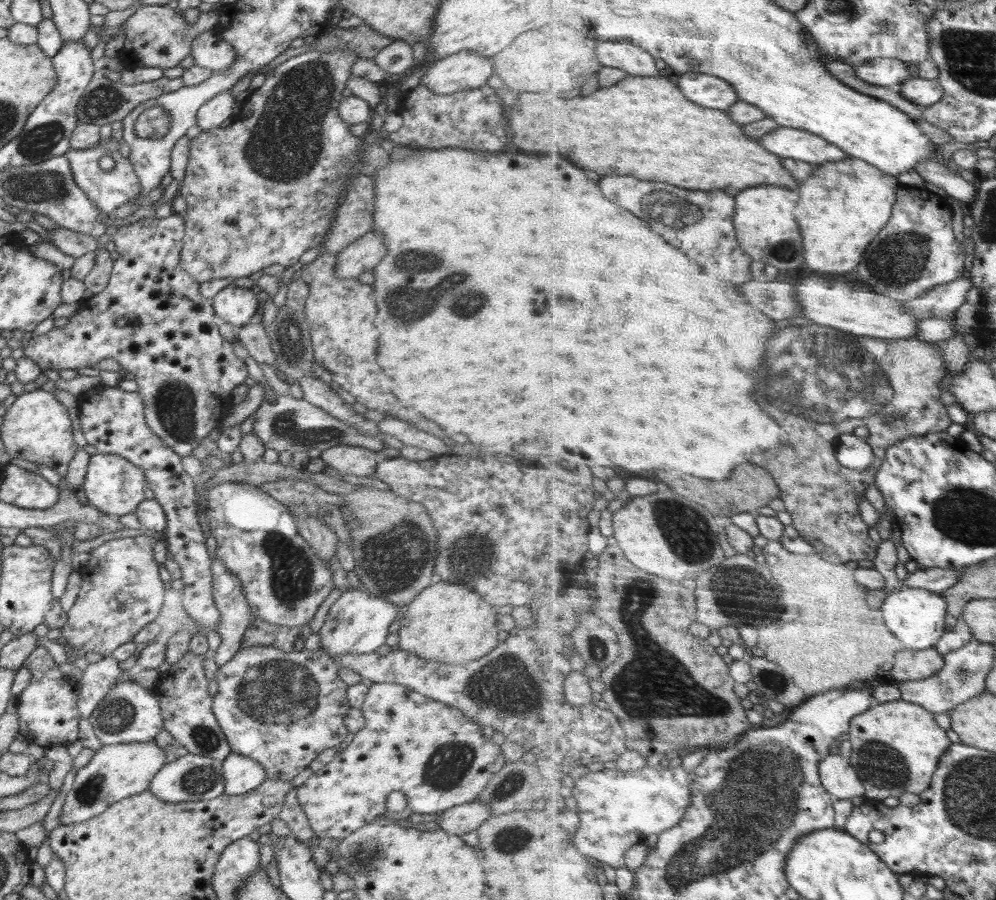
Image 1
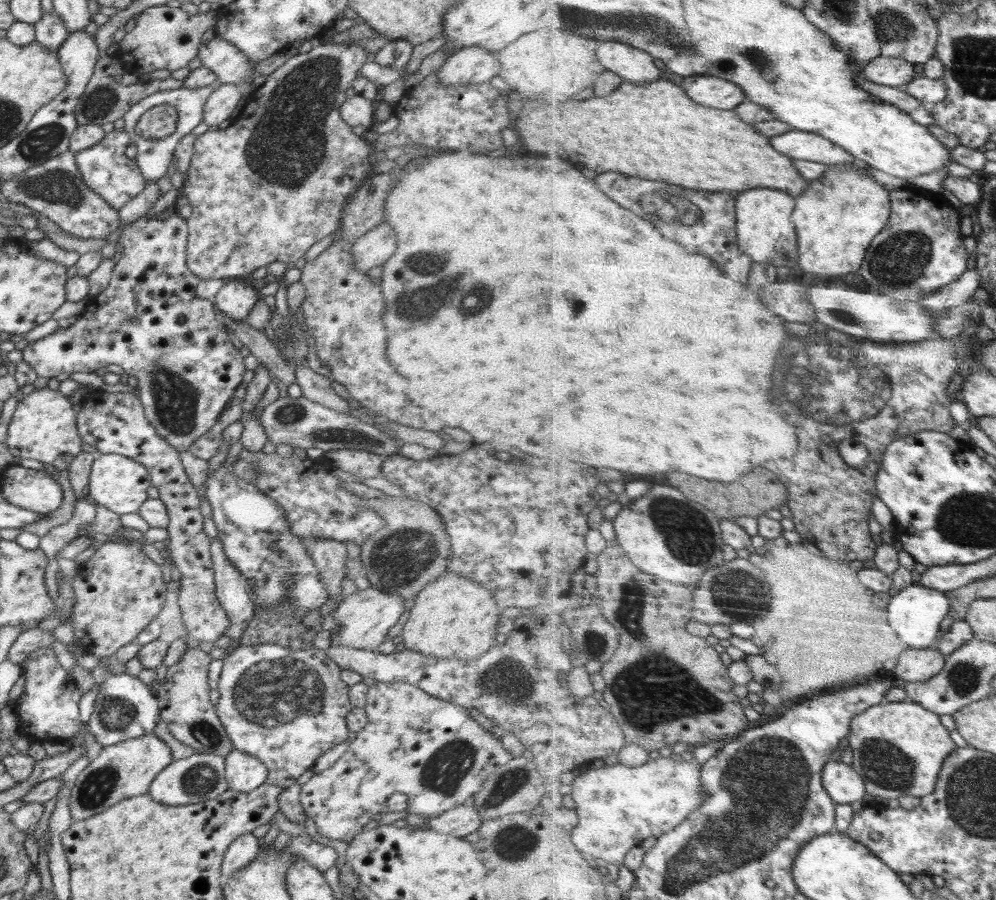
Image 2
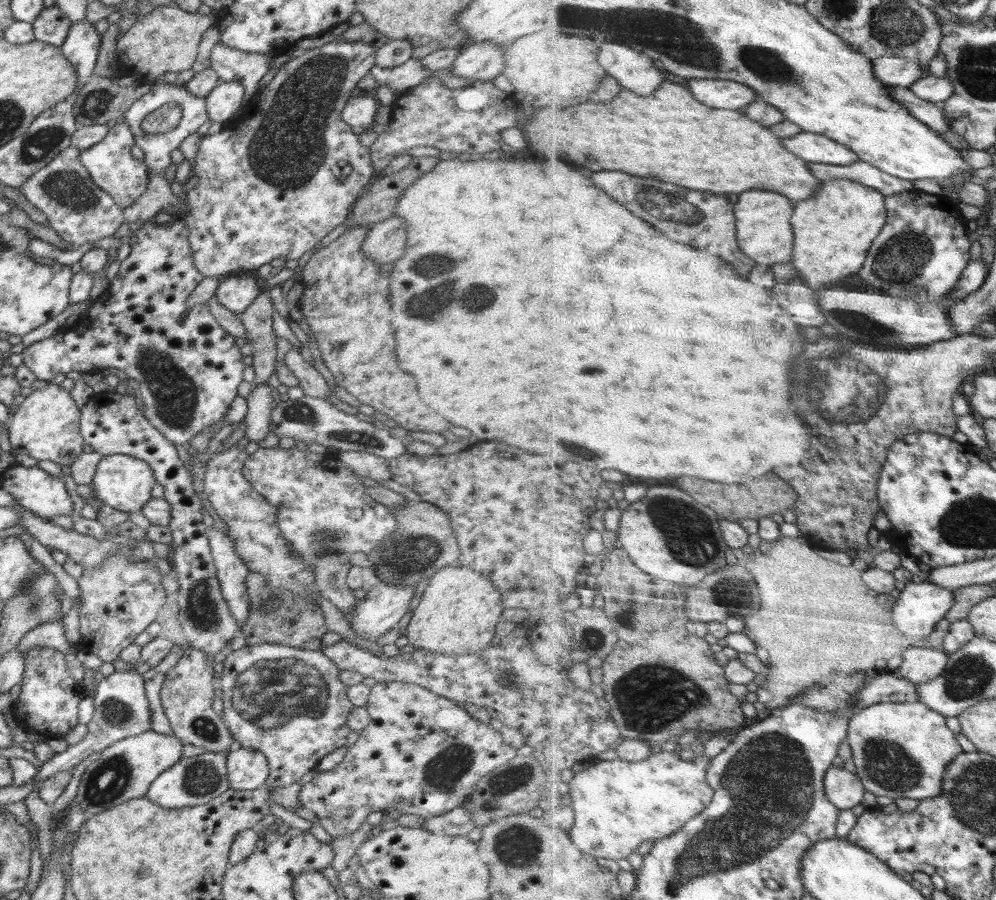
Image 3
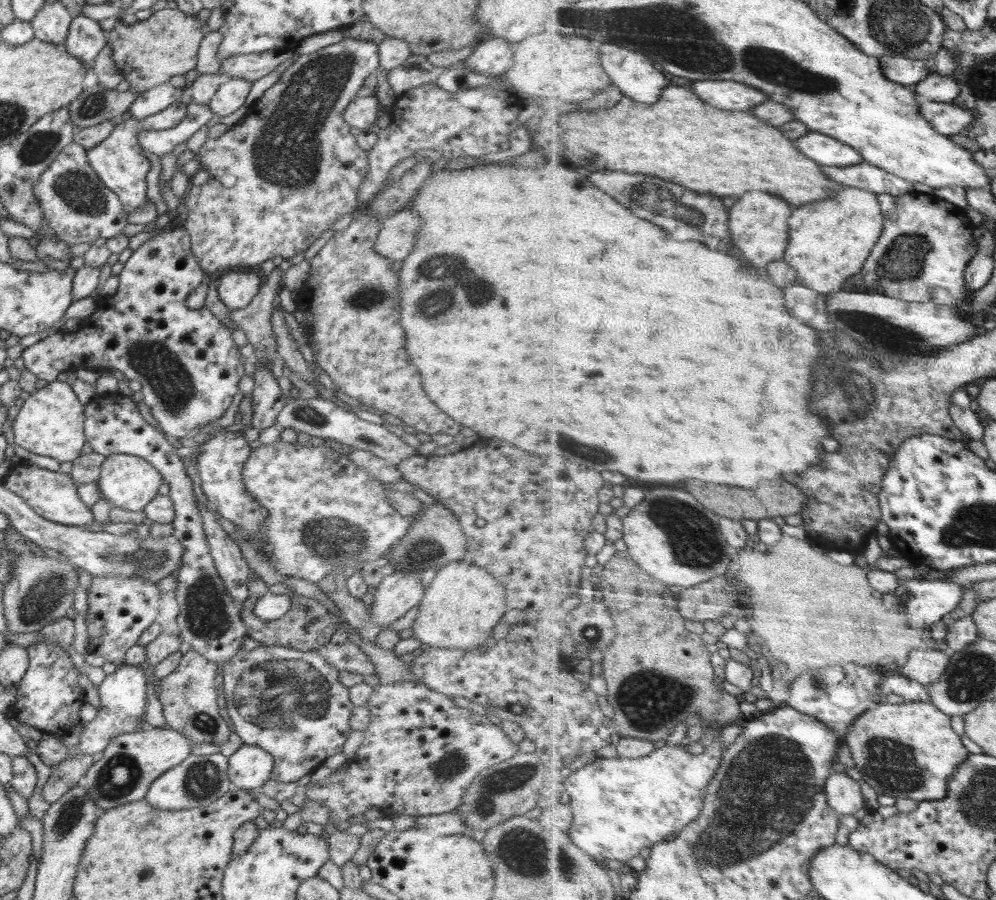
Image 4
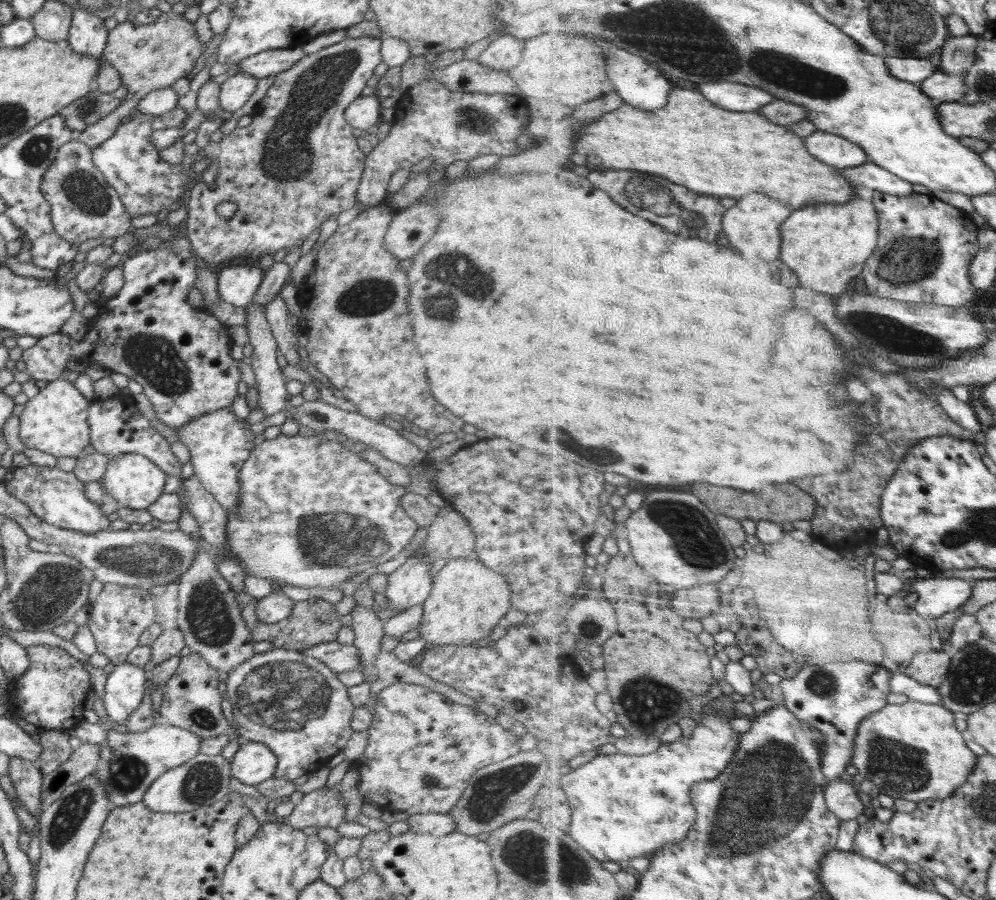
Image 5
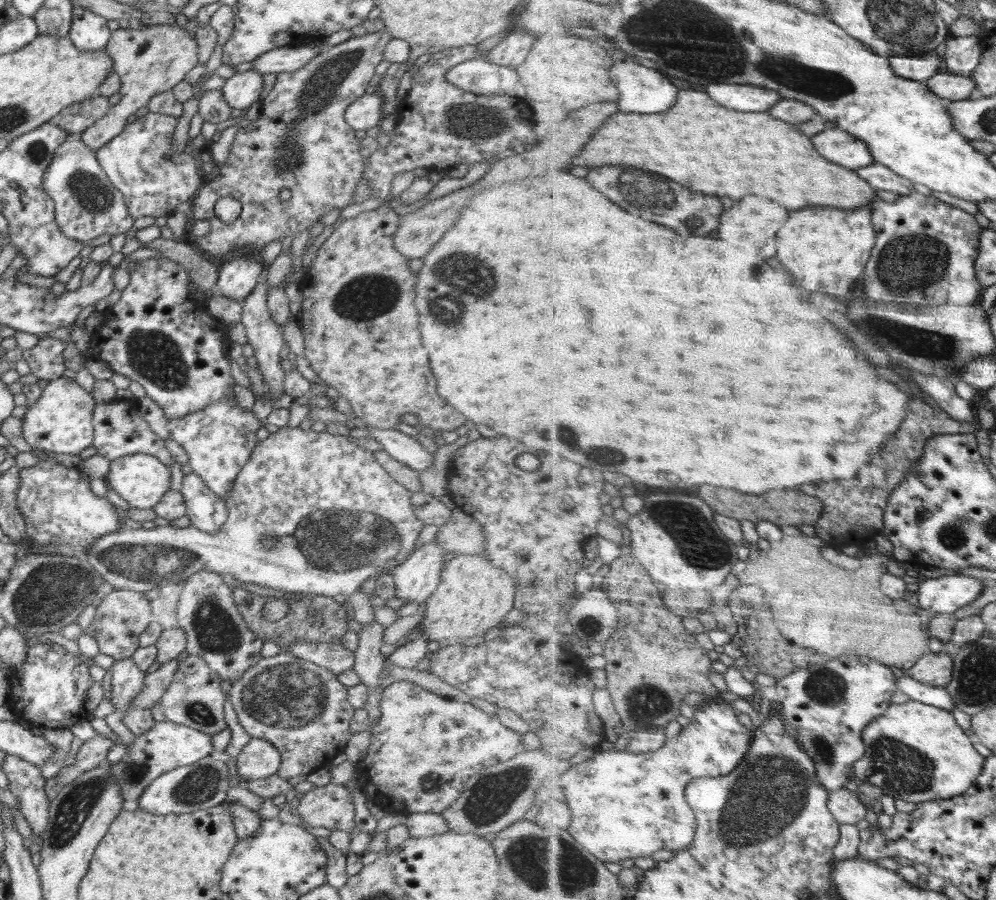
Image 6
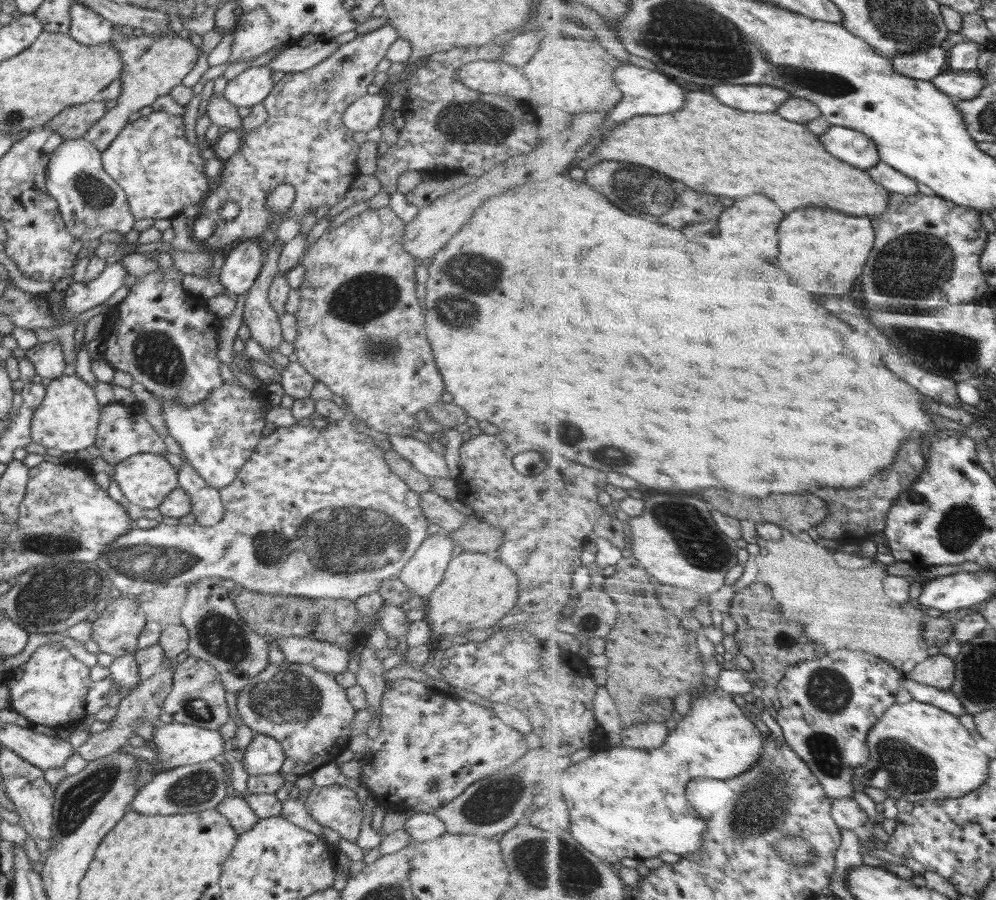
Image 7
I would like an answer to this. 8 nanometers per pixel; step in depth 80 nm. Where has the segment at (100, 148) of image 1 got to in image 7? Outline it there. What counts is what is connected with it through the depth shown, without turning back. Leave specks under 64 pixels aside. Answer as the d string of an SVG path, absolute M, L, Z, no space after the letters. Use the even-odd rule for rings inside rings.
M152 111L147 116L141 116L135 121L128 121L119 135L110 143L110 146L103 150L101 161L103 169L114 179L114 182L124 189L130 212L135 220L142 218L171 219L182 213L183 208L190 206L190 204L200 206L213 185L212 180L205 175L206 160L200 151L203 146L204 144L200 142L195 145L188 143L181 116Z

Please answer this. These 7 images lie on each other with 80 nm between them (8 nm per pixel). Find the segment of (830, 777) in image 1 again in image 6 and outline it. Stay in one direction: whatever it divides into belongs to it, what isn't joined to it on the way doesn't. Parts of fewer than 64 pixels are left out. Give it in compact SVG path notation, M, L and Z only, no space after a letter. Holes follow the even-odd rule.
M847 789L831 792L829 806L841 825L856 825L868 816L868 808L862 795L853 794Z

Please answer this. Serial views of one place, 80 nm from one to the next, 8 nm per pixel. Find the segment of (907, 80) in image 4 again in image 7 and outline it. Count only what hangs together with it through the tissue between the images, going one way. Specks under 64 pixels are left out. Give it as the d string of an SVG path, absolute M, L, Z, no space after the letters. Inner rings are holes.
M941 45L924 52L902 54L893 59L898 72L917 78L918 80L932 80L942 72L950 70L949 52Z

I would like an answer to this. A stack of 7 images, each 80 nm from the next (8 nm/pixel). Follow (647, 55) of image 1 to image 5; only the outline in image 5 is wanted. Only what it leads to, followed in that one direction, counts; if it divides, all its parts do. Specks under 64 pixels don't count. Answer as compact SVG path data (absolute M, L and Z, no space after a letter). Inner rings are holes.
M598 39L602 42L602 48L609 59L608 71L610 78L616 84L618 93L631 105L646 110L658 110L664 108L670 100L670 95L674 92L673 81L668 78L659 67L650 66L650 62L642 55L632 54L629 50L624 50L621 46L606 39Z

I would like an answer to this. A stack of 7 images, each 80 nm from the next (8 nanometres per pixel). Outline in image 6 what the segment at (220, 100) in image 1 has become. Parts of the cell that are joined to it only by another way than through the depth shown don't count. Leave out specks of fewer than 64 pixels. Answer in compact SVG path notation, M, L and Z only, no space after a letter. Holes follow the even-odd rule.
M254 69L235 73L232 78L226 80L226 84L221 89L223 99L232 108L242 110L250 107L253 102L258 102L258 96L262 94L262 88L264 88L263 75Z

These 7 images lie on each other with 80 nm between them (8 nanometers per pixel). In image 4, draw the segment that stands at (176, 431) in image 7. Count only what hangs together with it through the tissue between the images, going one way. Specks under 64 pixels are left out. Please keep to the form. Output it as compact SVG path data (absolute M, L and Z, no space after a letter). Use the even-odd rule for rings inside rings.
M221 428L200 449L195 450L194 458L197 460L198 474L200 475L200 488L206 494L209 504L217 510L219 516L230 520L234 526L241 528L245 534L259 534L267 517L266 509L251 497L243 483L241 472L244 463L248 460L251 448L240 433L224 432Z

